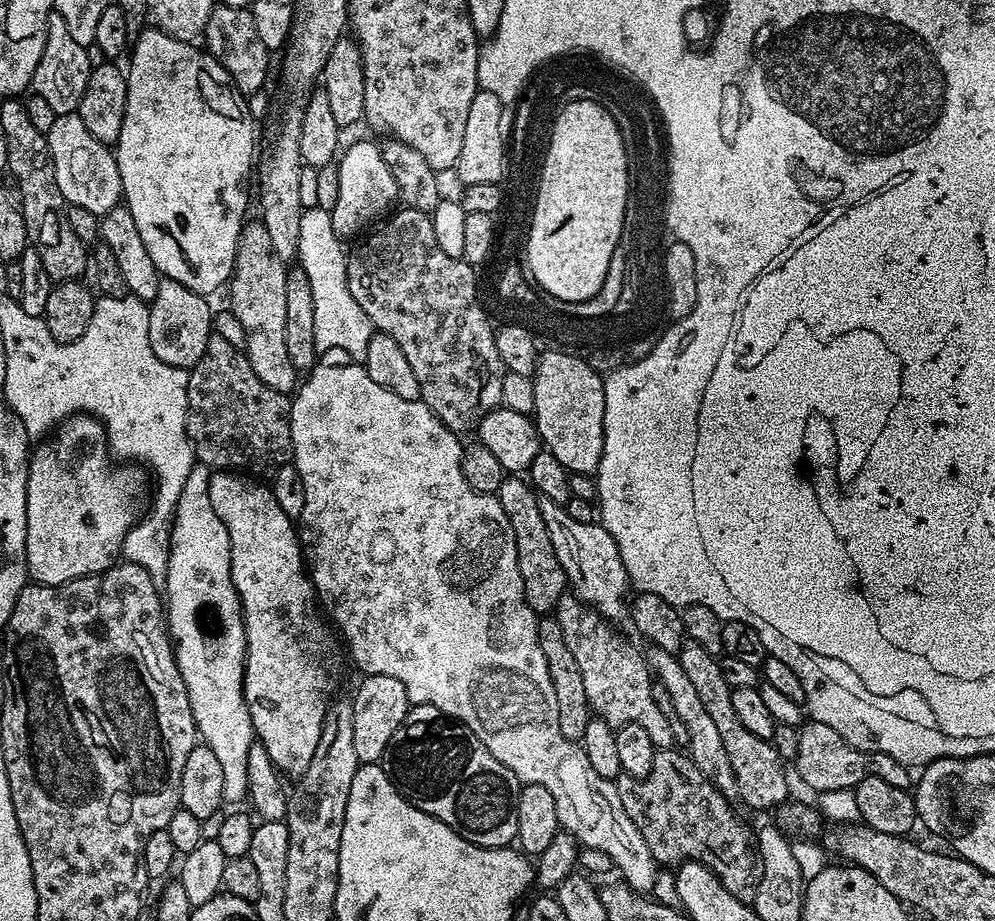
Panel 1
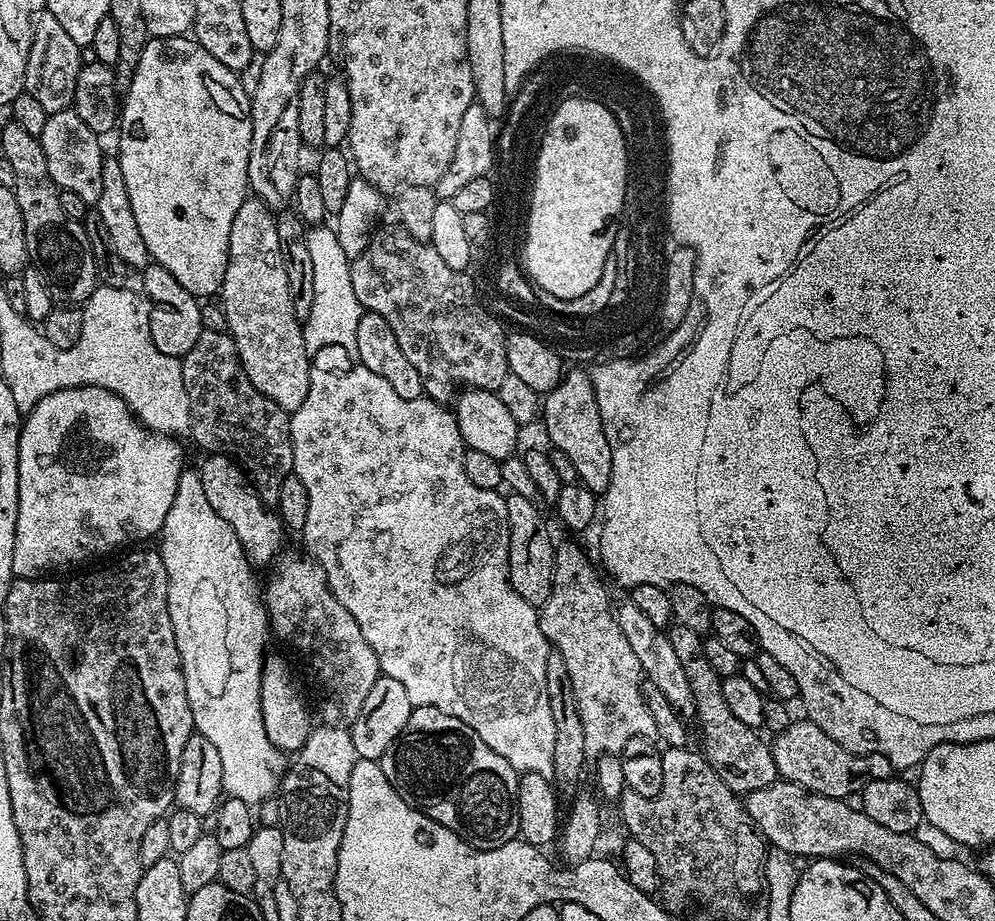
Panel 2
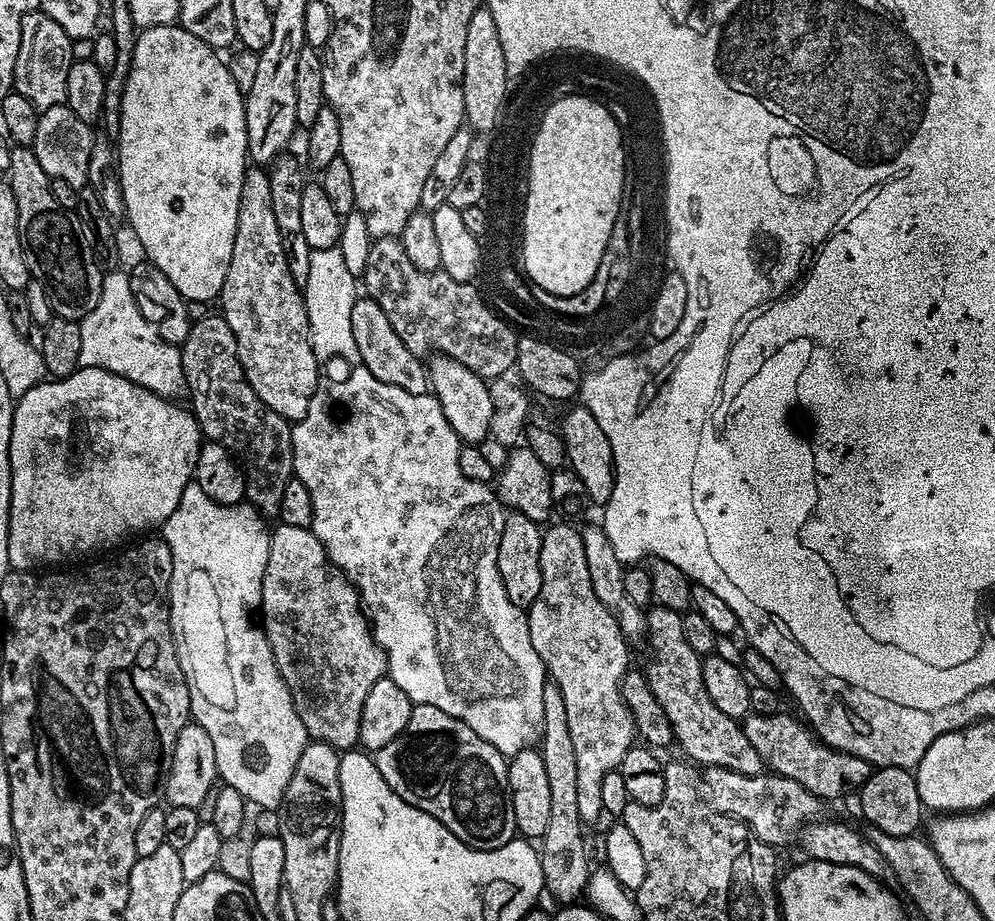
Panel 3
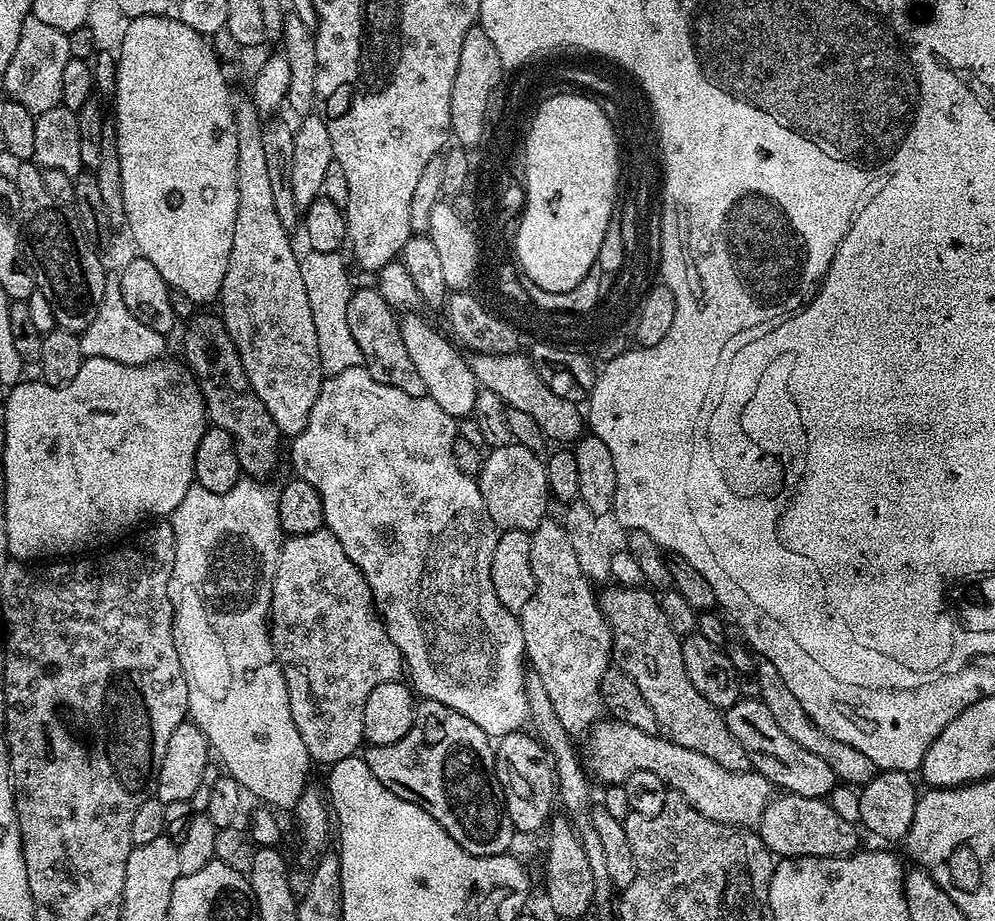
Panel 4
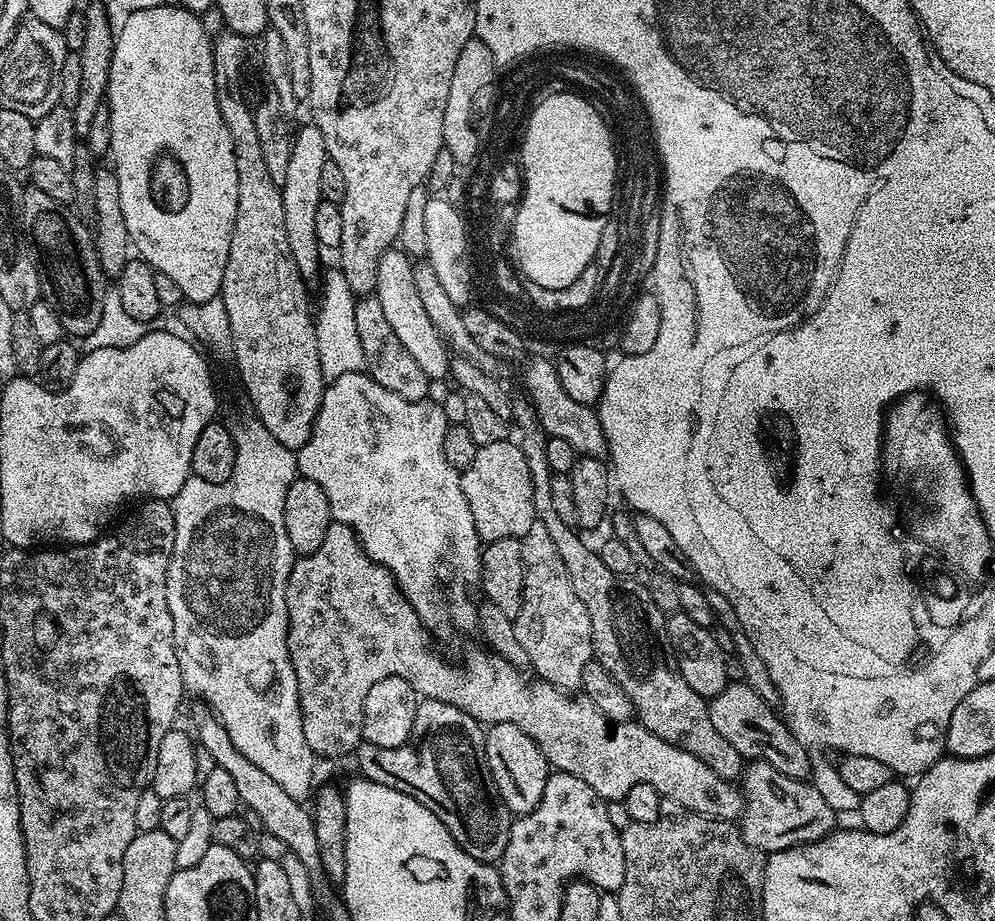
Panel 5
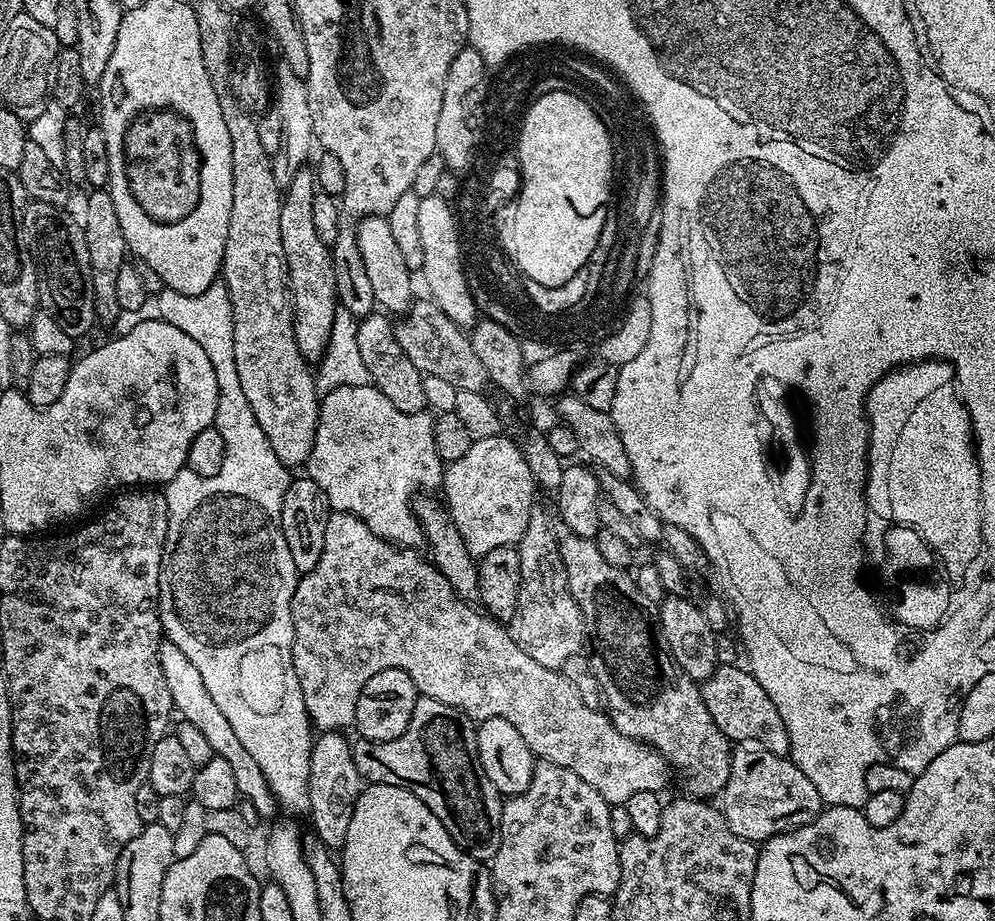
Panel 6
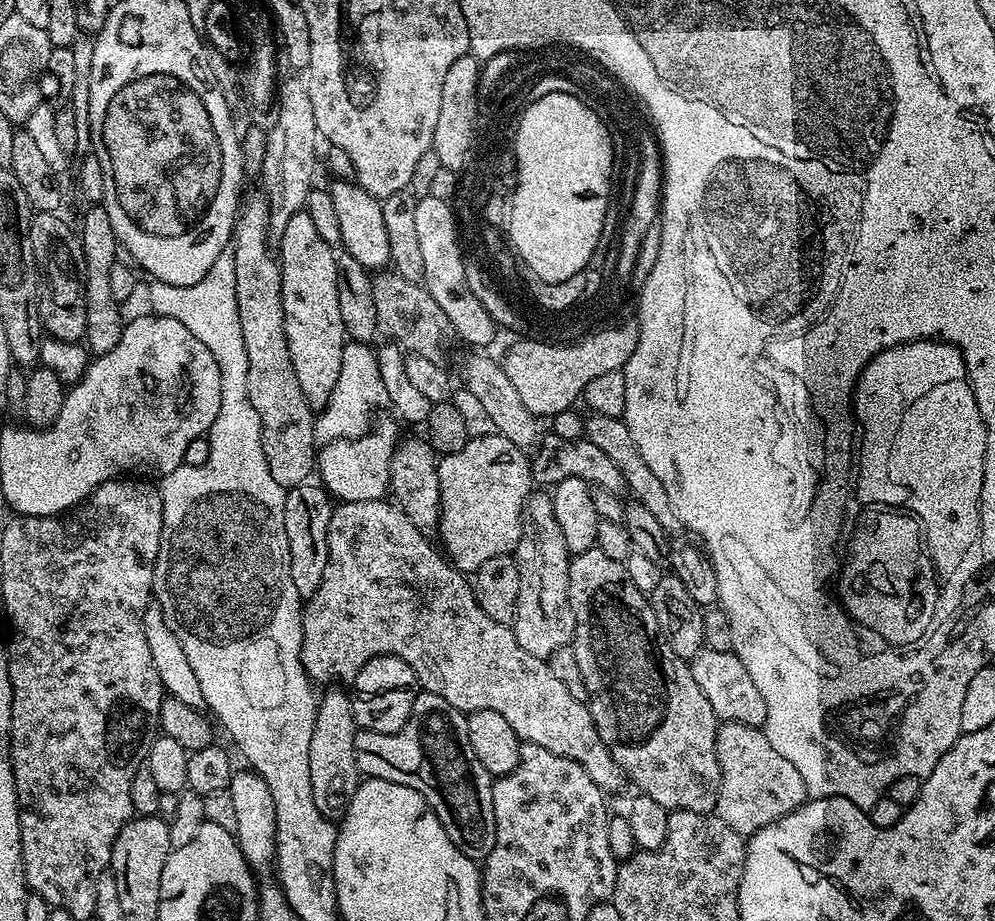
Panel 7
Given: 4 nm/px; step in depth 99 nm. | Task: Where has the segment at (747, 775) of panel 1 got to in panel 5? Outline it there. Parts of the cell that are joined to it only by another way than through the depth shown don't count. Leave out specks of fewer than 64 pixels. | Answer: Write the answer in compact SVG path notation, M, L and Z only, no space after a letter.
M529 422L521 426L518 443L530 466L536 519L539 524L546 526L554 546L558 546L558 558L562 558L566 566L566 574L574 586L574 594L582 598L582 606L586 606L586 614L590 614L594 659L608 671L614 682L618 682L618 686L622 686L622 690L626 690L626 698L630 698L635 719L643 728L650 730L650 734L658 734L658 738L694 754L694 758L706 762L706 766L710 766L710 770L714 770L714 774L718 774L722 779L735 781L744 771L745 757L740 756L738 750L734 750L734 746L730 746L730 742L726 742L726 738L718 734L718 730L714 730L714 722L710 722L708 713L708 700L690 690L686 678L682 678L682 674L676 671L669 645L666 643L665 613L660 612L658 606L654 606L654 598L650 598L647 587L641 581L639 584L632 576L615 576L602 563L599 551L595 547L587 548L583 538L579 536L581 533L573 525L562 522L562 518L558 518L558 513L554 511L554 498L550 494L550 482L554 473L550 470L550 462L546 462L548 437L542 425Z

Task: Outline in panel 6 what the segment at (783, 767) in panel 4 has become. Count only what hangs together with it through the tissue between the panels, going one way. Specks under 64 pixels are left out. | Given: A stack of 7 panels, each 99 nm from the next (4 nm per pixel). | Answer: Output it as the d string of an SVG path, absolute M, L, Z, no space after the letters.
M721 663L714 674L700 684L700 697L706 702L706 710L710 710L710 718L714 718L714 726L718 726L728 741L761 744L779 756L789 755L786 726L778 714L778 706L770 702L770 694L758 686L758 678L754 678L747 667Z

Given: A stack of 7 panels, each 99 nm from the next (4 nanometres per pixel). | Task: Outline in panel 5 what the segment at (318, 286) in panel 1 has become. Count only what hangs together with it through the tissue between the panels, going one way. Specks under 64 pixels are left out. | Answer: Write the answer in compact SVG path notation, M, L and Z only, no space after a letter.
M332 266L327 272L328 269L319 281L320 309L318 307L315 309L314 323L318 342L318 362L322 366L325 381L331 382L342 378L342 374L364 372L366 354L362 354L362 342L358 339L358 326L354 319L358 297L351 292L350 285L339 267Z

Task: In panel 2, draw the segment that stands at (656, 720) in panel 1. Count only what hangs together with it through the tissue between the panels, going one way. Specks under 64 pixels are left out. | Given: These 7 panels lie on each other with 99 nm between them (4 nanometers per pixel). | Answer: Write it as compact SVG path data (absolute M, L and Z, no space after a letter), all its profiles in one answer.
M572 540L565 544L557 543L555 549L552 593L538 609L540 629L554 651L562 654L566 670L570 670L570 682L578 702L578 718L582 718L582 734L586 734L588 756L599 758L605 754L620 754L629 740L656 736L654 718L644 701L644 673L630 642L626 642L626 634L622 634L622 626L618 626L613 601L608 601L608 592L596 577L596 568L588 561L587 554Z

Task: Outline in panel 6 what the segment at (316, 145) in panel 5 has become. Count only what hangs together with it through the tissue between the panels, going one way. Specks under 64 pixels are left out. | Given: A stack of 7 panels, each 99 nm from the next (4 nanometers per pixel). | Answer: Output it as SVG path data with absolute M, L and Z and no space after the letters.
M308 166L302 167L300 172L294 174L288 188L283 189L278 214L282 250L286 254L288 267L288 285L292 287L294 342L298 342L298 350L309 362L323 359L338 307L332 249L329 244L322 242L322 238L318 238L318 230L314 226L314 194L317 190L315 171Z

